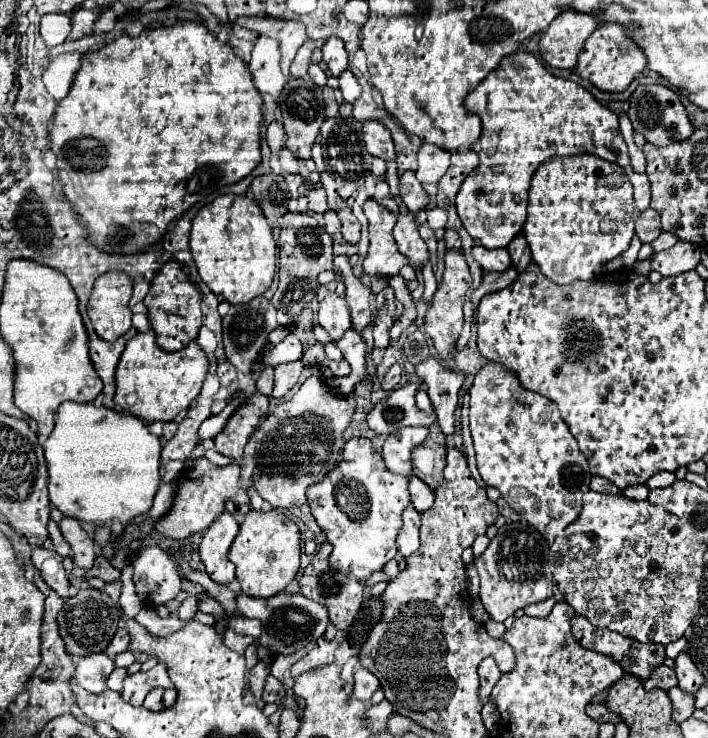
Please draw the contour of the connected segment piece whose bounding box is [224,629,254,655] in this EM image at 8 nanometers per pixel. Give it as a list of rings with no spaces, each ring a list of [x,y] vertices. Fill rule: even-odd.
[[[226,629],[226,633],[224,633],[224,643],[226,643],[228,647],[232,647],[236,653],[244,655],[244,649],[246,649],[250,643],[254,643],[254,639],[252,639],[252,637],[244,637],[244,635],[236,635],[236,633],[232,633],[230,629]]]

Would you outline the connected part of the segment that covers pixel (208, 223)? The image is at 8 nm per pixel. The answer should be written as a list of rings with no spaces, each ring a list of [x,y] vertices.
[[[220,195],[192,219],[190,249],[202,281],[224,301],[244,303],[262,295],[276,271],[276,241],[260,205],[246,195]]]

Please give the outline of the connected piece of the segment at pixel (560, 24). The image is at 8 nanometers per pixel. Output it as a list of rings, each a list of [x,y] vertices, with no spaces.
[[[566,9],[556,17],[540,39],[540,55],[558,69],[572,69],[584,41],[600,25],[594,15]]]

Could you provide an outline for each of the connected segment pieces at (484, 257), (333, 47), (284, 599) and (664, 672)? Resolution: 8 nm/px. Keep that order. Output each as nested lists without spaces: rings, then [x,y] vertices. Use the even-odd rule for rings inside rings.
[[[476,243],[472,247],[472,255],[486,271],[504,271],[512,265],[512,261],[508,257],[508,249],[502,249],[502,247],[500,249],[486,249],[484,245]]]
[[[338,37],[326,39],[326,43],[322,47],[322,57],[334,77],[338,77],[340,71],[344,71],[348,67],[348,53],[344,49],[342,39],[338,39]]]
[[[282,591],[280,595],[274,595],[270,599],[258,599],[258,597],[248,597],[248,595],[240,593],[236,597],[236,605],[238,605],[240,615],[254,617],[264,623],[260,643],[264,647],[268,647],[272,653],[294,653],[300,647],[304,647],[306,643],[320,639],[328,625],[326,609],[322,605],[316,605],[316,601],[308,601],[302,593]]]
[[[666,665],[654,667],[652,673],[650,673],[650,677],[644,679],[644,689],[648,689],[648,691],[654,689],[654,687],[660,687],[660,689],[668,691],[674,685],[676,685],[676,673],[674,673],[674,669],[670,669]]]

